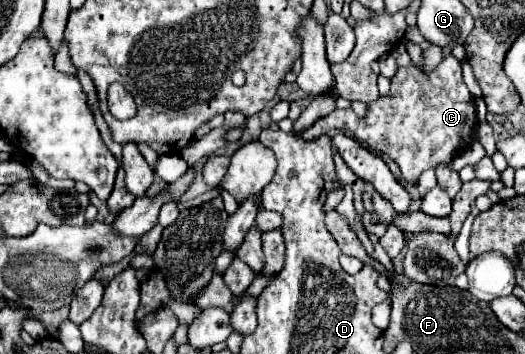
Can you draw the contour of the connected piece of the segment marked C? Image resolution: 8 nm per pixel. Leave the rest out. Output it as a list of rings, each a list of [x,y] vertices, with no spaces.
[[[449,54],[429,74],[419,72],[415,66],[399,68],[391,80],[391,94],[381,96],[377,102],[371,102],[363,118],[357,118],[351,108],[335,110],[333,114],[327,114],[313,122],[299,136],[311,142],[321,134],[345,130],[369,150],[385,152],[389,158],[393,158],[399,164],[403,178],[409,184],[415,184],[423,170],[433,168],[441,162],[451,162],[455,150],[467,150],[473,140],[475,126],[475,100],[463,82],[461,62]]]

